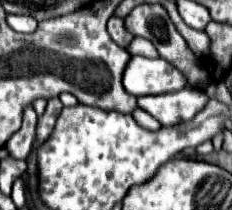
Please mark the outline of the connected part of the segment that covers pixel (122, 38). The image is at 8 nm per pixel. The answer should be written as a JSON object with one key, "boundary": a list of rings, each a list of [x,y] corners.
{"boundary":[[[112,16],[112,18],[108,20],[108,34],[110,34],[110,38],[112,38],[116,44],[120,44],[120,46],[124,46],[124,48],[128,48],[130,40],[134,38],[134,36],[124,28],[124,20],[122,20],[122,18],[116,18],[116,16]]]}

